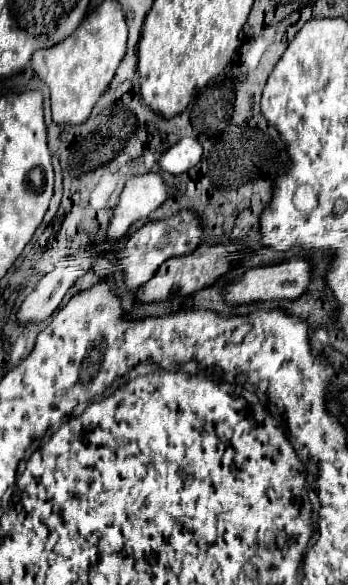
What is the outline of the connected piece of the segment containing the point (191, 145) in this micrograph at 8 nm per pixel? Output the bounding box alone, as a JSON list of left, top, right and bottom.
[159,138,203,174]

